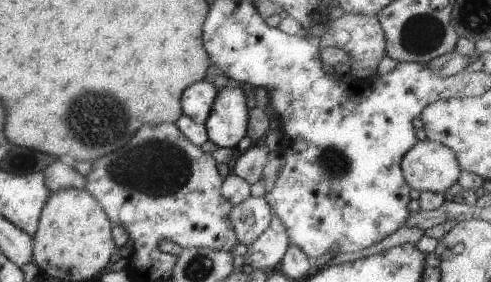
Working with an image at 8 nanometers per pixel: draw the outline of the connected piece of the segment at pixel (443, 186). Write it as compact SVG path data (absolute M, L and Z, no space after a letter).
M421 140L401 158L399 167L409 188L442 194L457 182L460 170L455 154L437 142Z

